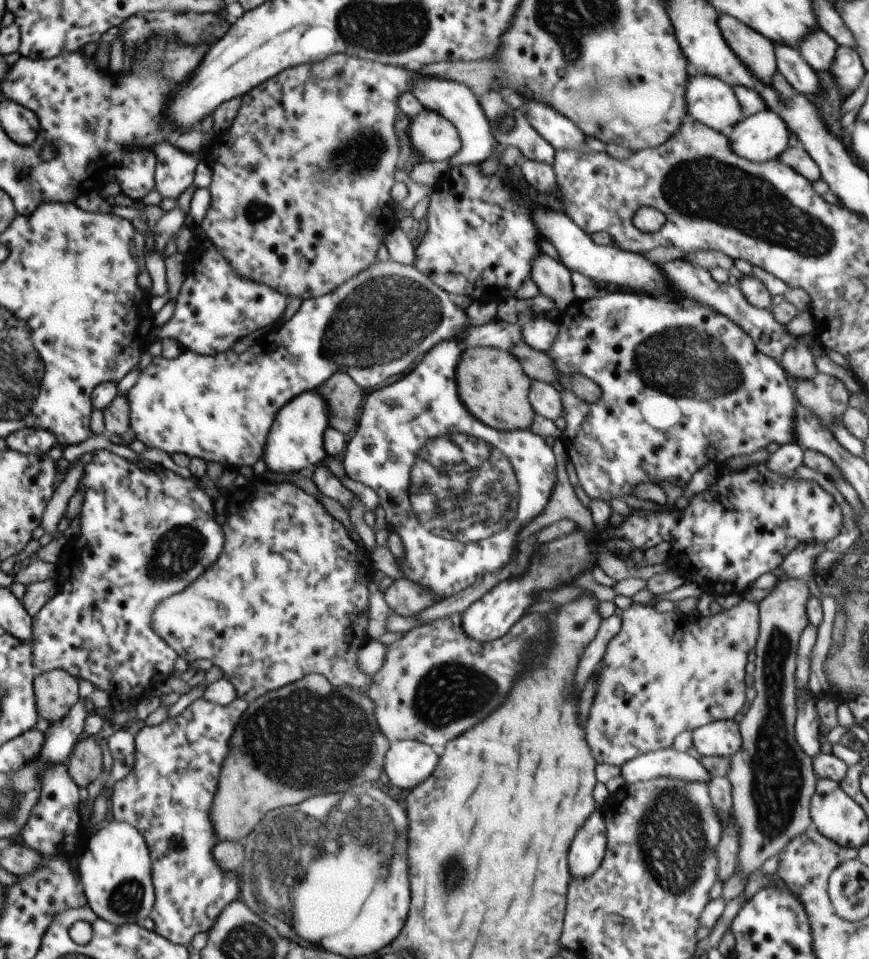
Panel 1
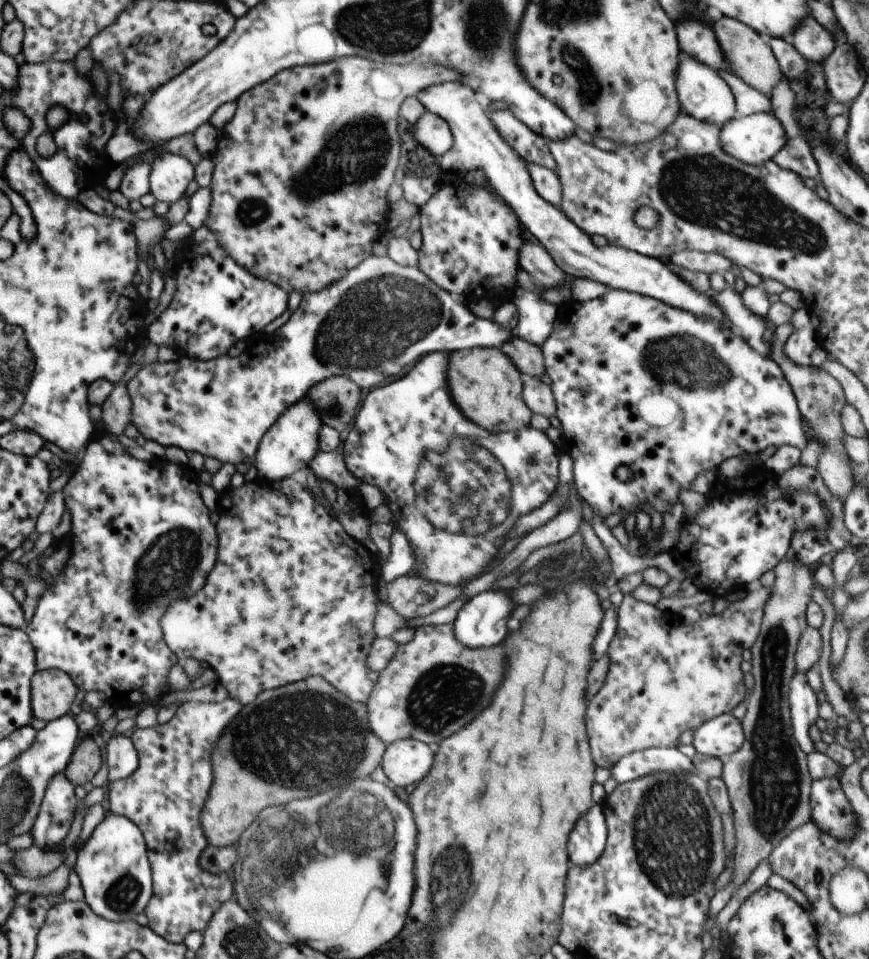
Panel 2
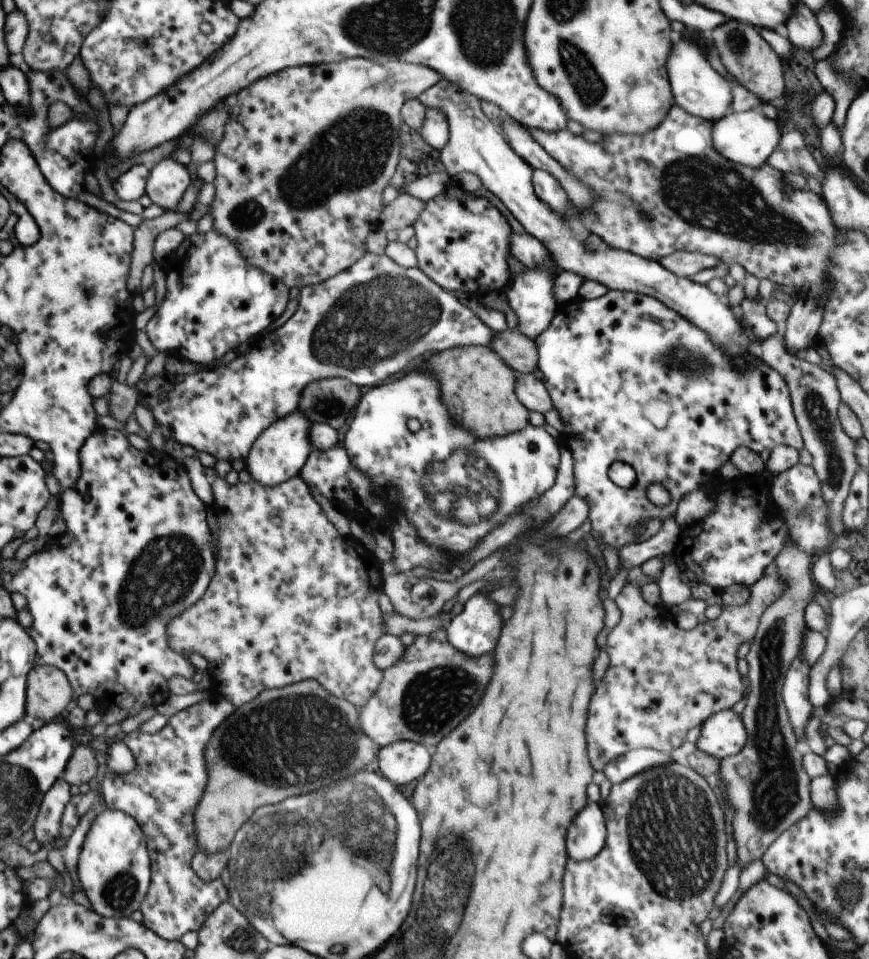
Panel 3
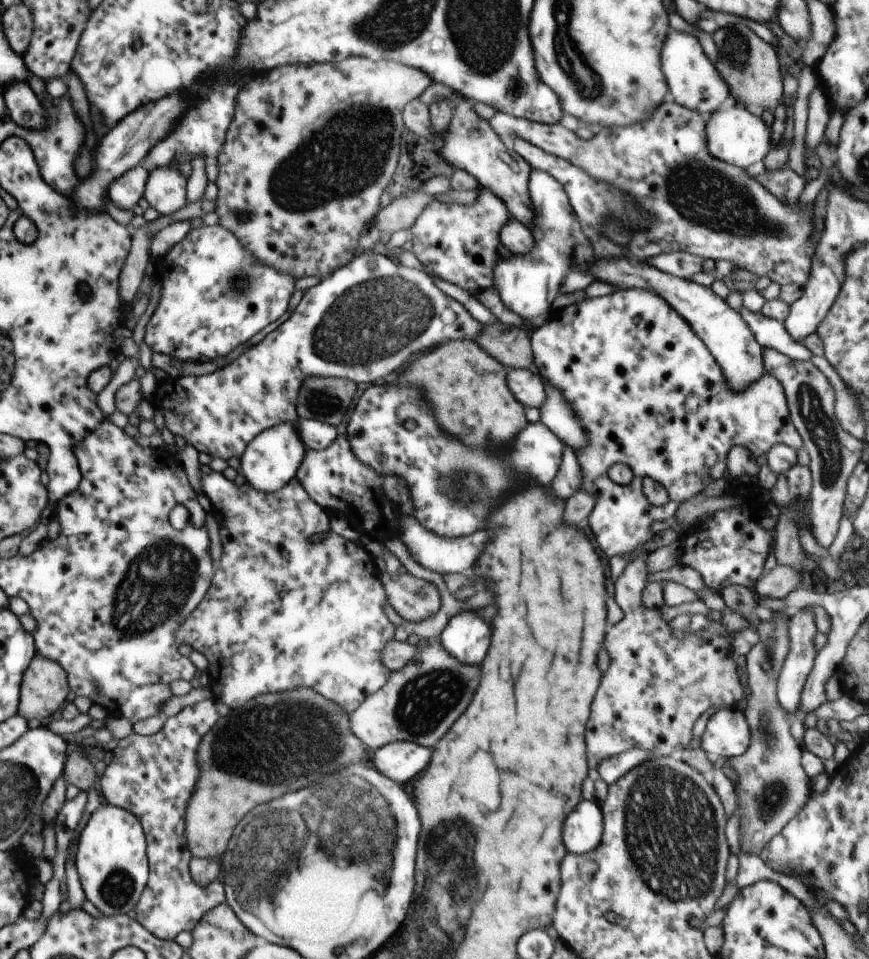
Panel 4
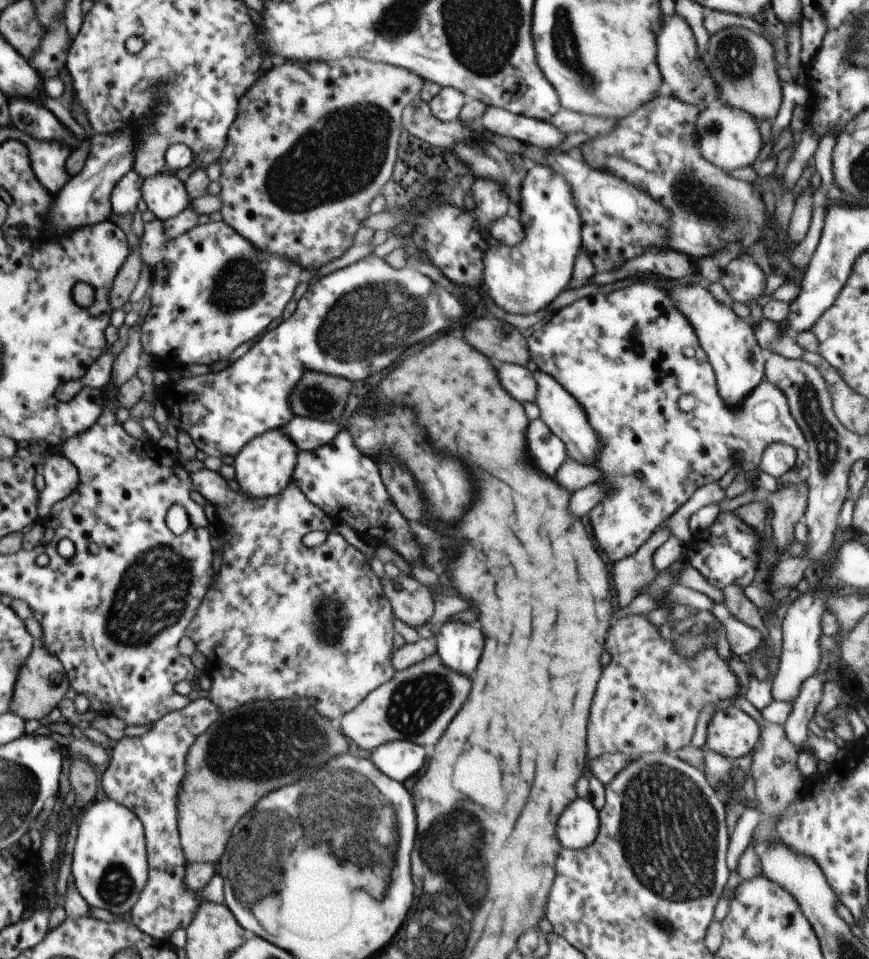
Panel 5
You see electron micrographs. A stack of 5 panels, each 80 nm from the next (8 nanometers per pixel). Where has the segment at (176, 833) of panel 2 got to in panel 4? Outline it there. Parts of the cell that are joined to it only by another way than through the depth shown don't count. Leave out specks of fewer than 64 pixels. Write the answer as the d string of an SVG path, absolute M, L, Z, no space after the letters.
M215 698L176 709L176 716L166 718L160 732L150 736L133 732L120 739L100 780L106 802L130 811L143 826L149 879L135 907L136 920L162 940L175 940L182 930L192 932L204 914L226 902L221 879L203 887L188 877L185 812L201 773L197 761L200 741L230 711Z

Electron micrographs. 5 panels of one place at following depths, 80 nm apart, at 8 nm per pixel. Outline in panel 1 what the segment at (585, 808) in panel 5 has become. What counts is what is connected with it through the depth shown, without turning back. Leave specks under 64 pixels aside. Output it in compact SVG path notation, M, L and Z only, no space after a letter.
M597 805L570 846L568 864L572 876L586 878L600 868L607 850L606 823L604 813Z

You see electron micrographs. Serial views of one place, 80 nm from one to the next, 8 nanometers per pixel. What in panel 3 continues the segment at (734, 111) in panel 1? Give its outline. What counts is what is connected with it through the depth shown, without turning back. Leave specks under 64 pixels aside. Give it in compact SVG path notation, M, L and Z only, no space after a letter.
M675 36L667 60L667 73L675 104L691 115L715 123L731 108L733 92L731 84L708 62L704 52L694 40Z

